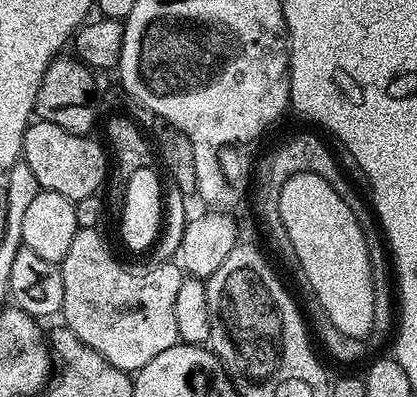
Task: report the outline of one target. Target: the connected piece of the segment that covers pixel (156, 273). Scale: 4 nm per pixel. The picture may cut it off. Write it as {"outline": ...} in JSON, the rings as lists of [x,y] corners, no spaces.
{"outline":[[[80,229],[73,235],[73,243],[69,243],[69,251],[65,251],[65,259],[61,263],[63,270],[63,307],[66,328],[75,332],[89,347],[93,347],[105,360],[113,363],[113,367],[138,371],[149,363],[149,359],[157,359],[161,351],[169,351],[179,341],[177,319],[173,315],[173,303],[177,300],[177,287],[181,287],[184,272],[178,264],[155,265],[148,273],[130,273],[123,265],[115,262],[113,254],[107,250],[99,229]]]}

